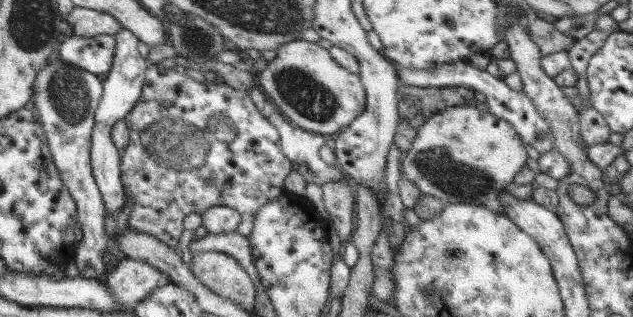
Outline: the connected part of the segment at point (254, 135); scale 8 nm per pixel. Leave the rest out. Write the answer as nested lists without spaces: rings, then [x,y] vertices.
[[[149,64],[141,97],[124,121],[130,135],[120,155],[120,178],[127,189],[125,202],[127,195],[133,202],[128,218],[128,228],[133,232],[149,234],[177,249],[184,230],[183,220],[191,212],[201,215],[211,206],[219,205],[253,216],[265,202],[285,193],[283,186],[292,163],[283,155],[278,130],[263,118],[245,91],[224,84],[198,82],[175,69]]]

